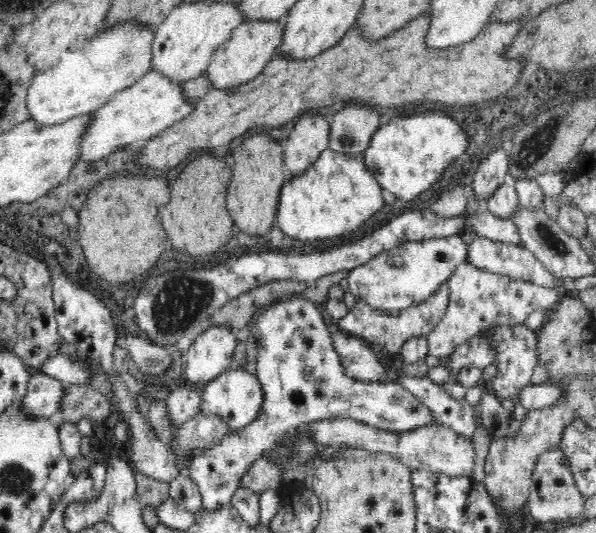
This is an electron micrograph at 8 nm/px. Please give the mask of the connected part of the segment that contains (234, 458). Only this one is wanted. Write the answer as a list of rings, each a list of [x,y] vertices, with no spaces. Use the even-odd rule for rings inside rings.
[[[300,293],[296,294],[292,298],[284,299],[282,301],[278,301],[278,303],[272,303],[272,305],[266,305],[266,309],[260,313],[260,315],[256,315],[254,318],[253,325],[251,325],[251,335],[256,341],[258,355],[256,357],[257,361],[257,371],[255,375],[257,376],[257,380],[259,381],[259,386],[261,387],[263,400],[261,401],[259,412],[256,414],[256,417],[248,422],[246,425],[240,426],[235,430],[229,431],[224,437],[220,438],[220,441],[217,441],[215,444],[211,446],[204,446],[191,454],[188,454],[183,459],[183,469],[187,477],[194,481],[194,484],[199,488],[203,498],[203,508],[204,509],[220,509],[222,506],[226,506],[231,504],[231,499],[234,496],[234,493],[241,487],[241,481],[245,477],[244,474],[248,474],[250,467],[254,465],[254,463],[264,457],[269,455],[269,452],[272,450],[274,445],[277,445],[284,439],[284,435],[289,433],[291,430],[294,430],[297,426],[302,426],[304,423],[309,421],[316,421],[320,418],[333,418],[333,417],[350,417],[352,419],[356,419],[358,421],[362,421],[365,424],[370,426],[376,426],[378,429],[385,429],[389,432],[408,432],[414,431],[414,429],[422,429],[422,427],[430,427],[430,425],[438,424],[438,420],[436,420],[436,416],[434,416],[434,412],[428,406],[424,405],[424,402],[420,401],[413,393],[410,393],[407,389],[404,389],[401,385],[393,382],[364,382],[364,381],[356,381],[351,377],[348,377],[345,373],[344,366],[341,364],[340,356],[338,352],[335,350],[333,346],[333,339],[331,336],[331,331],[325,324],[324,316],[320,313],[320,311],[316,308],[315,304],[310,302],[308,299],[302,298]]]

